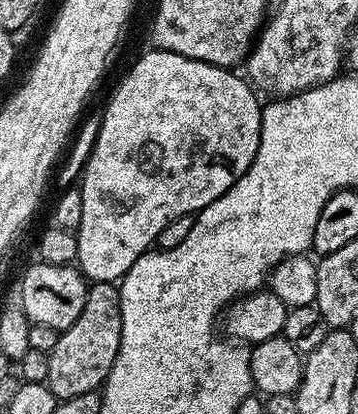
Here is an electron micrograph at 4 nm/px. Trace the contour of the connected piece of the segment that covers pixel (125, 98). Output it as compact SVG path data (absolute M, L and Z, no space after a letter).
M150 48L150 51L131 68L126 74L126 79L114 90L114 95L110 98L110 103L106 106L106 111L102 114L102 123L98 126L98 135L94 138L94 147L90 150L90 159L86 162L86 171L82 174L80 189L84 200L84 216L80 216L80 224L76 231L78 236L78 260L77 269L83 278L91 283L113 282L117 283L136 264L136 260L141 254L147 253L155 245L157 237L168 224L171 224L177 217L197 215L199 210L204 209L208 204L212 204L254 162L256 148L260 144L260 128L262 127L262 106L258 102L259 95L255 87L241 73L224 66L213 66L200 60L192 60L188 56L180 56L176 52L168 52L157 48Z

